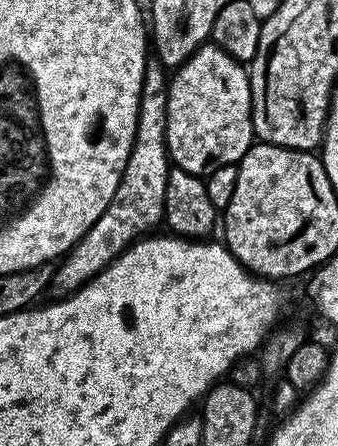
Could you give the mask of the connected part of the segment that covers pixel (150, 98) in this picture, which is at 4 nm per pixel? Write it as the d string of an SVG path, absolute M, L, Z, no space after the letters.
M154 56L147 57L142 81L142 95L138 109L138 123L134 147L128 156L128 164L122 173L116 196L106 211L92 224L83 238L65 255L64 261L54 271L53 289L62 296L69 296L86 282L91 282L106 265L115 262L132 243L149 235L157 222L163 221L166 212L168 176L172 169L166 148L166 105L168 104L168 70Z

